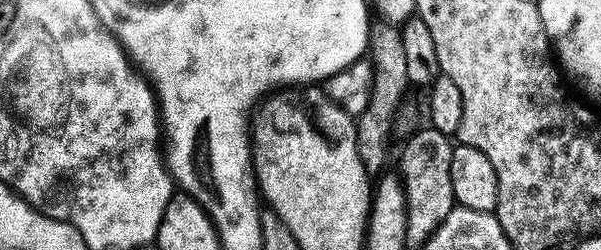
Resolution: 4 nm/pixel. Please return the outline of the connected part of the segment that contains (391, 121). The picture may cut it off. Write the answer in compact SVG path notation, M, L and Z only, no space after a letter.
M388 24L375 25L368 43L368 58L374 68L374 87L370 90L368 108L356 118L358 128L356 152L360 156L360 164L364 164L367 175L378 176L387 169L386 157L390 154L390 133L395 133L396 119L400 114L398 105L401 104L402 97L410 86L401 31Z

